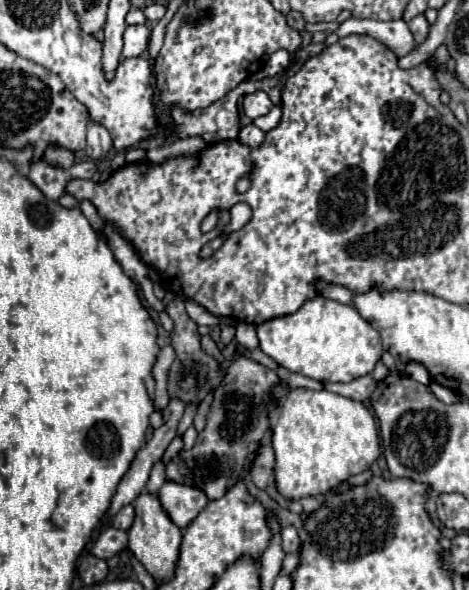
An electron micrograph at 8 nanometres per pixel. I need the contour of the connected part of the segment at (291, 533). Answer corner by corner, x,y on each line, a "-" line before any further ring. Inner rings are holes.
283,527
281,529
281,547
283,547
285,553
299,551
301,541
299,541
299,535
297,535
297,529
295,527

